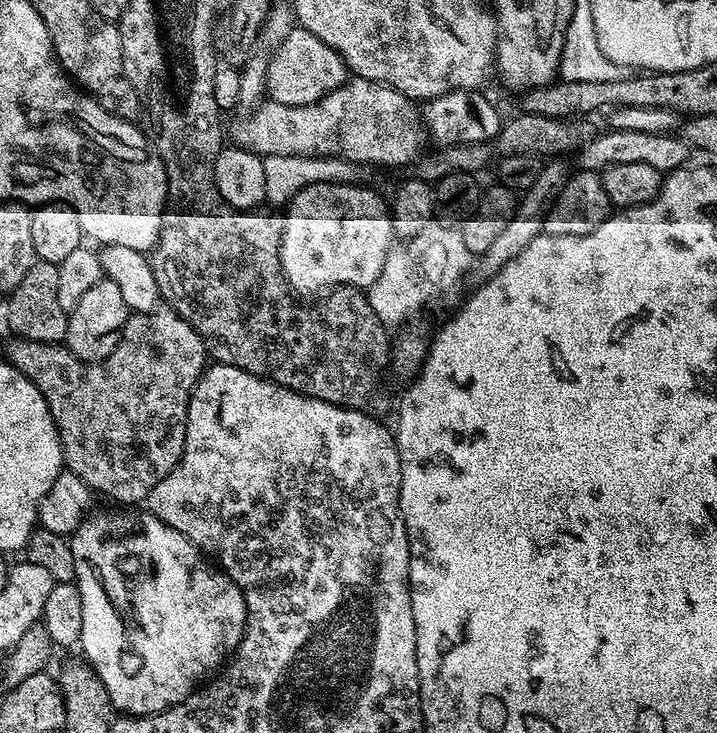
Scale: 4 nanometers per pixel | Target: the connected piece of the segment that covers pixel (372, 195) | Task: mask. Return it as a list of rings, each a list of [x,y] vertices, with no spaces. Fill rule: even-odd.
[[[311,184],[287,205],[280,265],[289,289],[297,297],[316,296],[345,286],[367,290],[382,274],[398,229],[389,205],[387,208],[378,193],[364,187],[368,186]]]

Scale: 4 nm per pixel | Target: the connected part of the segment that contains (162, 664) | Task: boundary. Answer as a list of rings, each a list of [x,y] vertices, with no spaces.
[[[147,510],[96,515],[89,515],[86,521],[88,541],[82,556],[96,567],[96,576],[108,600],[96,600],[93,604],[91,601],[84,613],[78,644],[84,647],[87,663],[100,676],[121,713],[153,716],[183,702],[197,691],[207,672],[215,673],[235,653],[248,626],[248,603],[239,583],[165,520]]]

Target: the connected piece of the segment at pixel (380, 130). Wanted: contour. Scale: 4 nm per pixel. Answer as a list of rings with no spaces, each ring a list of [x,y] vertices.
[[[349,79],[338,90],[306,106],[286,106],[269,99],[249,112],[252,113],[249,114],[248,121],[236,128],[235,143],[261,158],[266,156],[341,156],[343,160],[352,160],[356,164],[365,166],[381,164],[384,168],[404,166],[406,168],[415,164],[426,152],[424,148],[426,125],[422,119],[421,109],[398,90],[373,80]]]

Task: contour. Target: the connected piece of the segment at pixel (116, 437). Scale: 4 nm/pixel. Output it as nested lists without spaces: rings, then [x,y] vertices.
[[[157,310],[155,312],[133,312],[129,315],[124,333],[120,339],[120,345],[105,360],[83,360],[78,358],[63,343],[47,344],[37,340],[25,340],[23,338],[9,339],[7,363],[15,366],[26,378],[30,378],[42,390],[46,402],[52,411],[52,417],[60,430],[60,443],[64,446],[64,463],[67,471],[78,474],[84,482],[92,487],[93,493],[100,494],[105,492],[108,496],[118,496],[122,500],[140,500],[143,501],[170,470],[182,458],[184,453],[184,444],[186,442],[186,422],[188,421],[188,403],[192,397],[192,387],[198,382],[198,378],[204,372],[206,365],[210,360],[210,348],[206,343],[200,331],[190,322],[183,320],[177,312],[171,310]]]

